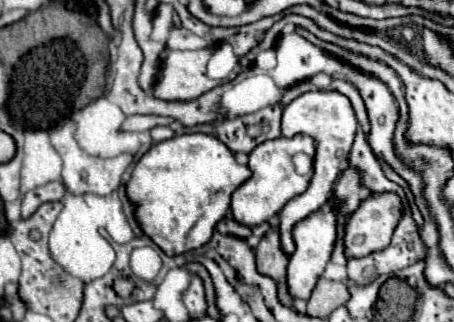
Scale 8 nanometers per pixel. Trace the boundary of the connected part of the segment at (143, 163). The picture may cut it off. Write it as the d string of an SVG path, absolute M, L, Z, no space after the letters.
M185 133L175 135L167 141L155 143L133 167L131 177L127 181L127 199L135 205L135 219L143 233L169 257L193 251L205 245L215 225L225 217L229 209L231 193L251 177L251 171L245 165L235 161L235 155L229 151L225 143L221 143L215 135L207 133Z

